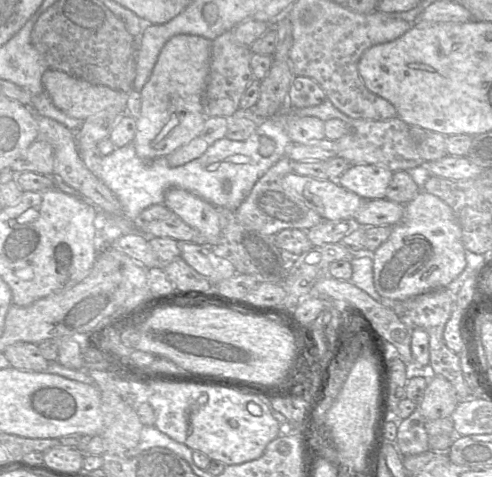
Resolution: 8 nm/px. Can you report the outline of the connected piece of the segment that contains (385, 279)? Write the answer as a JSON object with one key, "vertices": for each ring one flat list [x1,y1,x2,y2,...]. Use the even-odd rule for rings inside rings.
{"vertices":[[423,190,404,206,403,219,373,253,373,280,379,295,403,301,428,291,446,289,466,267,461,228,452,209]]}

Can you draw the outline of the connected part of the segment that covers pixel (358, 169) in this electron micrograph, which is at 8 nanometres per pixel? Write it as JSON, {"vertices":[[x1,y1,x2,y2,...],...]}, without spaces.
{"vertices":[[351,165,337,182,366,200,386,198,393,172,377,165]]}

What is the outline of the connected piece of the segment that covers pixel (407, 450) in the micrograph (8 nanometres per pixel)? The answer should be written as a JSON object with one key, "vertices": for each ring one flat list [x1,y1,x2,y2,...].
{"vertices":[[419,407,406,419,398,420,395,445,402,456,421,454,429,450,429,435]]}

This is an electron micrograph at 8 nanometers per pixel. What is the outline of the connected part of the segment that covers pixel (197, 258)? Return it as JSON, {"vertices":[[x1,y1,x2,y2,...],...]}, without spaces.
{"vertices":[[178,241,180,257,194,270,205,276,213,286,236,274,230,259,219,249,192,242]]}

